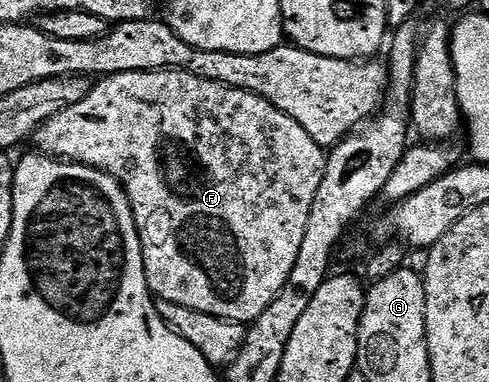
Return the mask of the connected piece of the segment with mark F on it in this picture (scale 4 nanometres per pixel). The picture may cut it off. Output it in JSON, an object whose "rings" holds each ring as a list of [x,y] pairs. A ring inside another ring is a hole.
{"rings":[[[144,70],[143,72],[123,72],[100,79],[92,87],[87,100],[79,100],[67,112],[51,116],[37,129],[36,149],[40,153],[66,162],[78,162],[80,166],[94,166],[96,170],[107,172],[125,190],[127,200],[133,209],[137,231],[143,248],[143,268],[147,272],[147,284],[162,302],[170,302],[195,312],[207,312],[211,316],[226,318],[232,322],[251,324],[279,296],[281,289],[289,282],[291,268],[299,260],[299,248],[303,245],[303,235],[307,233],[307,219],[311,216],[311,204],[315,204],[315,192],[323,184],[326,151],[291,116],[271,105],[266,98],[260,98],[250,90],[240,90],[219,84],[215,80],[203,80],[190,70]]]}

